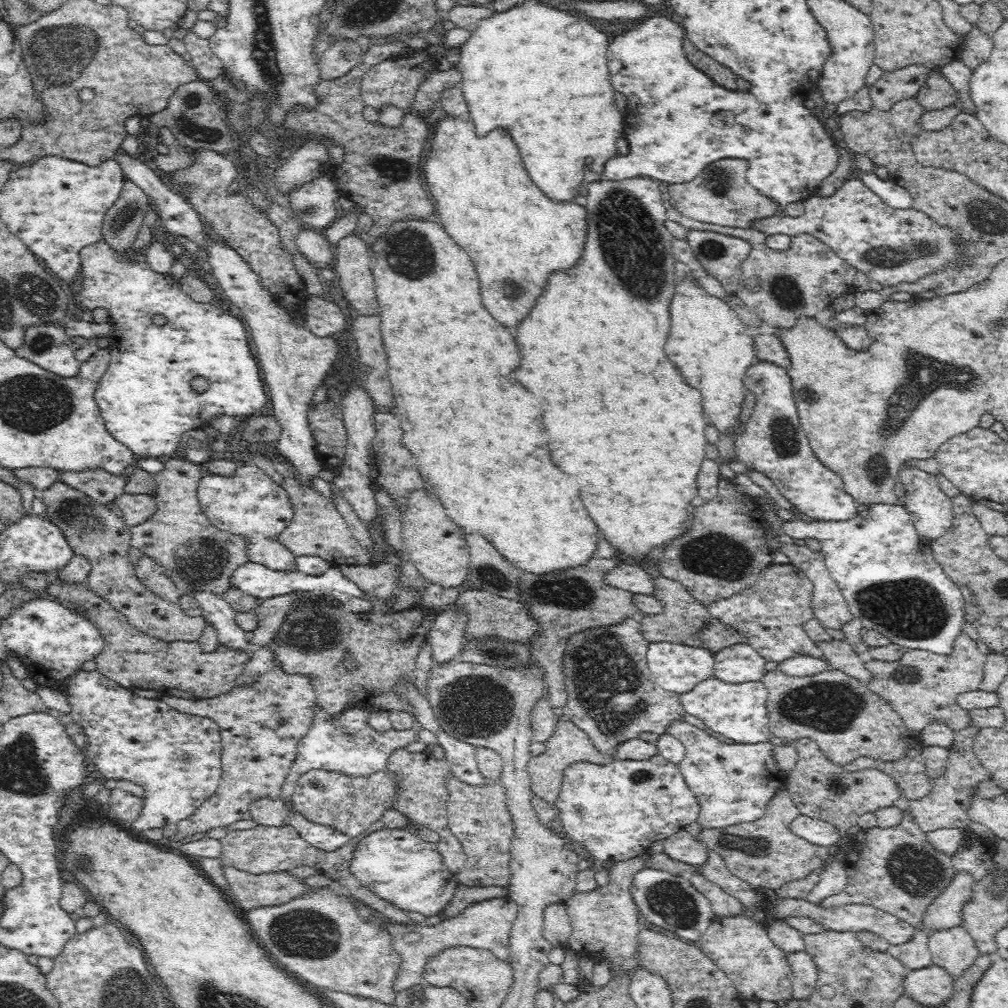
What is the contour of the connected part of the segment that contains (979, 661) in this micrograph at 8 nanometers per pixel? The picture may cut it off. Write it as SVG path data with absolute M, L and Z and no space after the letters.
M963 631L958 632L952 644L951 654L948 655L909 649L898 662L875 659L868 662L867 668L872 673L872 678L867 681L868 690L886 699L910 730L924 730L933 722L944 723L953 731L965 729L972 720L969 711L957 703L957 697L980 688L987 656L978 650L977 642Z

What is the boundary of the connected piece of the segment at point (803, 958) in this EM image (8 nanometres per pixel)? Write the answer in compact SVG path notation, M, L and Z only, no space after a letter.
M802 952L785 953L787 963L792 969L791 996L797 999L808 999L816 990L817 966L812 957Z

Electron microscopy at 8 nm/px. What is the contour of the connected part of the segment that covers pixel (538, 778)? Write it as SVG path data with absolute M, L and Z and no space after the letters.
M558 720L554 734L545 740L545 752L540 756L534 756L529 761L527 771L531 780L530 789L534 795L538 795L543 801L555 802L558 798L563 772L568 766L576 762L590 762L603 765L607 758L594 746L590 737L572 721Z

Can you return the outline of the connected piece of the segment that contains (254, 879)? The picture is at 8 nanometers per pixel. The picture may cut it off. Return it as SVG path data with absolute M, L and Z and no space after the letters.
M227 861L220 864L222 873L228 883L227 892L233 896L239 908L250 909L254 907L273 906L274 904L286 903L288 899L294 899L300 891L306 890L306 883L284 871L279 873L250 874L249 872L233 867Z

